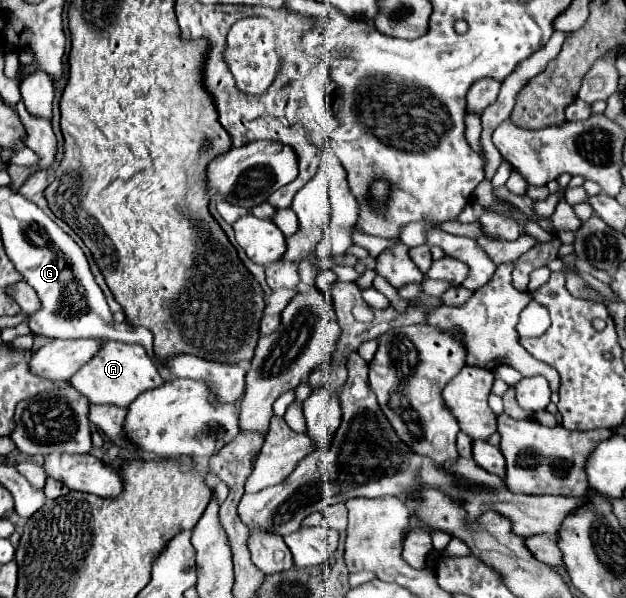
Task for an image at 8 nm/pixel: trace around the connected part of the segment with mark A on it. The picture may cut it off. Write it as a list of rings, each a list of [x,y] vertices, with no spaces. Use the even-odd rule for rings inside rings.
[[[105,340],[101,344],[97,356],[93,356],[87,364],[83,364],[75,372],[75,378],[71,380],[71,384],[75,390],[79,390],[83,396],[87,396],[89,402],[93,402],[93,404],[115,404],[115,406],[127,408],[141,392],[161,386],[163,378],[141,344]]]

